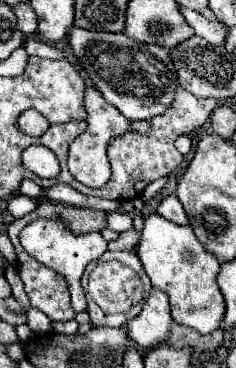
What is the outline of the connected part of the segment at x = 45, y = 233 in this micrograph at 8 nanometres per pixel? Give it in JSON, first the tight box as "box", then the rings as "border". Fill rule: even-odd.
{"box":[22,219,106,313],"border":[[[36,219],[34,223],[30,223],[24,231],[22,231],[22,247],[40,263],[52,267],[54,271],[58,271],[60,275],[66,277],[68,285],[70,285],[70,295],[72,295],[72,309],[76,313],[86,311],[86,297],[80,285],[80,277],[86,269],[86,265],[94,259],[98,259],[104,251],[106,251],[106,241],[102,239],[100,233],[86,233],[76,237],[72,231],[68,231],[64,227],[64,223],[60,221],[52,221],[52,219]]]}

